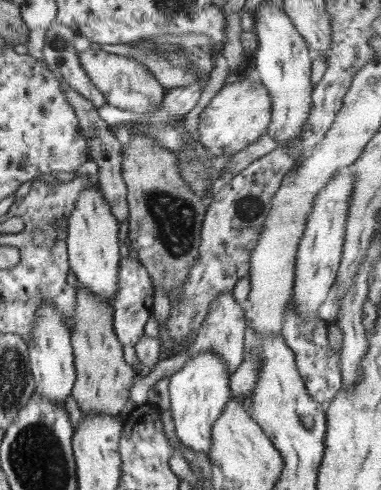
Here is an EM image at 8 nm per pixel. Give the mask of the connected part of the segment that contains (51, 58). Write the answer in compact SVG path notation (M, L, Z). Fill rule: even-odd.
M55 21L45 34L43 61L53 72L60 72L66 82L87 98L96 108L108 103L106 97L88 78L78 60L78 51L74 48L77 33Z

